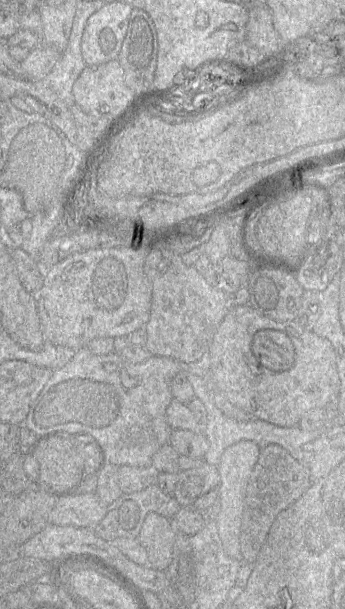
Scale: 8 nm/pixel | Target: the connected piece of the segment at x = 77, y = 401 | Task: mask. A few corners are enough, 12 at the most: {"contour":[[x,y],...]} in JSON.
{"contour":[[83,347],[24,426],[90,434],[103,464],[169,441],[180,363]]}

